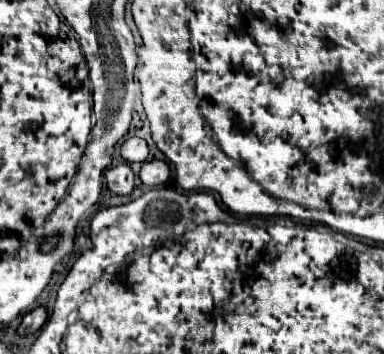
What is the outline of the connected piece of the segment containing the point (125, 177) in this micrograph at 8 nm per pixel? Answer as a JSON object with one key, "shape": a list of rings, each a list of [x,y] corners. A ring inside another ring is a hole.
{"shape":[[[128,164],[112,166],[106,170],[106,186],[114,194],[130,194],[134,188],[134,172]]]}

